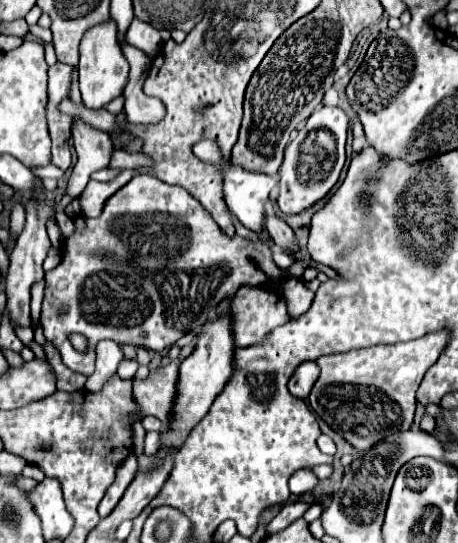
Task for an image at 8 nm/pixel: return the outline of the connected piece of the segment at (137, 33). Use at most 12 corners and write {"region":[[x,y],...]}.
{"region":[[134,17],[126,39],[154,57],[162,46],[158,29]]}

